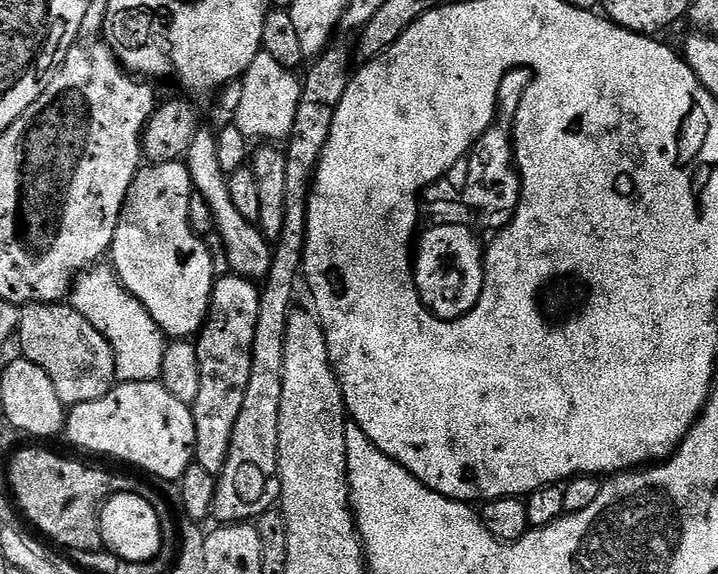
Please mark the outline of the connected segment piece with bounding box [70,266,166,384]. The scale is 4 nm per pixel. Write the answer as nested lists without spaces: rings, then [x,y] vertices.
[[[93,266],[76,277],[70,293],[72,308],[78,310],[78,314],[82,314],[86,318],[86,322],[90,322],[90,326],[94,326],[94,330],[98,330],[98,334],[102,334],[102,338],[106,338],[106,342],[110,342],[114,354],[117,381],[126,384],[159,381],[166,347],[164,332],[158,326],[158,322],[154,322],[154,318],[150,318],[146,306],[142,306],[142,302],[138,298],[134,298],[134,294],[126,291],[122,282],[116,277],[115,271],[108,266],[100,267],[104,266]]]

